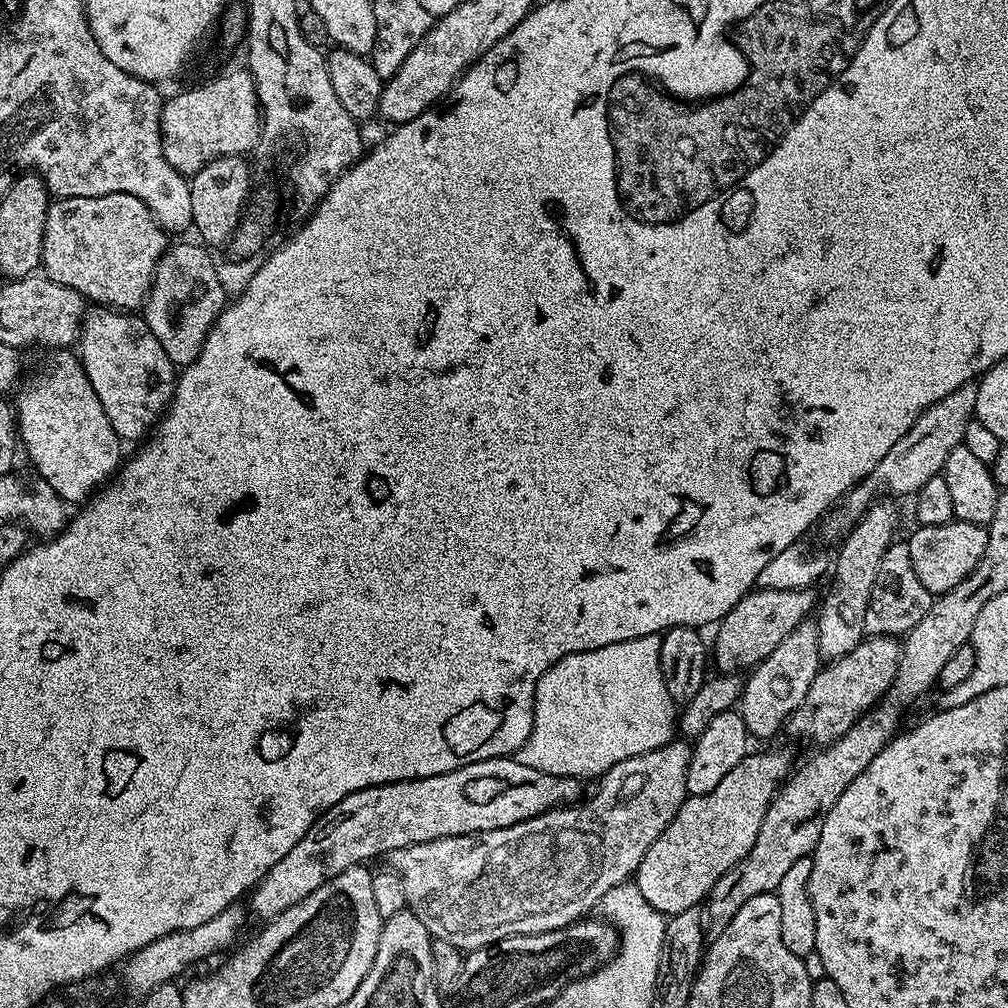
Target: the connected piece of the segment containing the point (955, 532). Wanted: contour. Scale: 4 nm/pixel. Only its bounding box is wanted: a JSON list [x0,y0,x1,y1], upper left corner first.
[906,519,988,597]

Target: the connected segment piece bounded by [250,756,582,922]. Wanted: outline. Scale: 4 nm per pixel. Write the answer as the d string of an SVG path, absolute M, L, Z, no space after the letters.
M499 756L498 758L490 758L489 760L479 760L478 762L470 762L466 766L462 766L458 770L450 770L446 774L434 774L430 778L422 778L421 780L399 780L398 782L394 782L393 784L375 784L373 788L363 788L362 790L358 790L354 794L350 794L346 798L342 798L342 802L338 802L334 805L333 808L328 809L326 815L322 814L316 819L316 823L310 826L310 830L300 839L298 842L298 846L294 846L294 850L290 850L290 854L286 854L286 858L282 858L282 862L278 862L274 867L268 871L265 876L260 880L260 883L256 885L255 888L252 889L250 893L250 899L252 899L252 908L257 912L258 915L261 916L261 921L267 922L269 920L273 920L275 916L278 914L282 914L285 912L287 908L290 906L294 906L298 902L302 902L302 898L306 898L310 894L314 894L314 890L318 890L318 886L322 886L329 880L330 878L334 878L338 874L342 874L342 870L346 870L347 868L355 868L361 862L368 862L364 860L372 860L375 856L384 856L387 857L389 854L396 851L398 848L405 848L406 846L414 846L415 844L425 844L426 842L434 842L438 838L450 838L451 836L472 836L476 832L485 832L486 830L498 830L499 828L505 828L506 826L514 826L518 822L522 822L523 820L529 820L530 818L534 818L538 814L542 814L543 812L549 812L551 808L563 808L569 804L575 804L577 801L581 799L582 793L580 793L580 784L582 784L581 777L579 776L555 776L554 774L546 774L542 770L534 770L534 766L526 766L520 761L518 758L513 758L512 756Z

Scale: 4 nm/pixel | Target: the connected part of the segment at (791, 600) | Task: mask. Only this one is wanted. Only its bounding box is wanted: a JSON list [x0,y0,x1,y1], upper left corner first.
[714,586,818,673]

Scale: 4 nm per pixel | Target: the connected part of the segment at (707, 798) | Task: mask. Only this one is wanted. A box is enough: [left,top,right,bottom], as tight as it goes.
[634,752,790,918]

